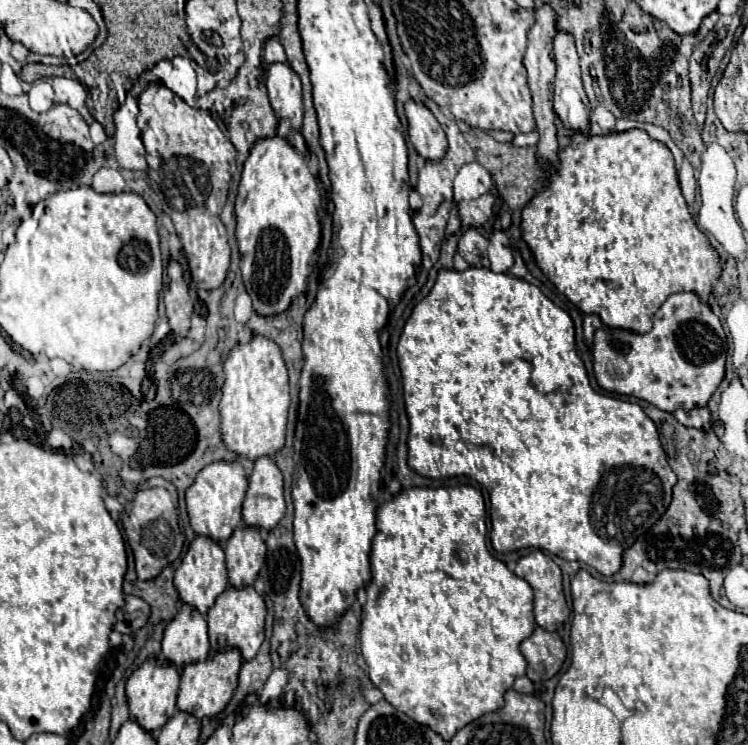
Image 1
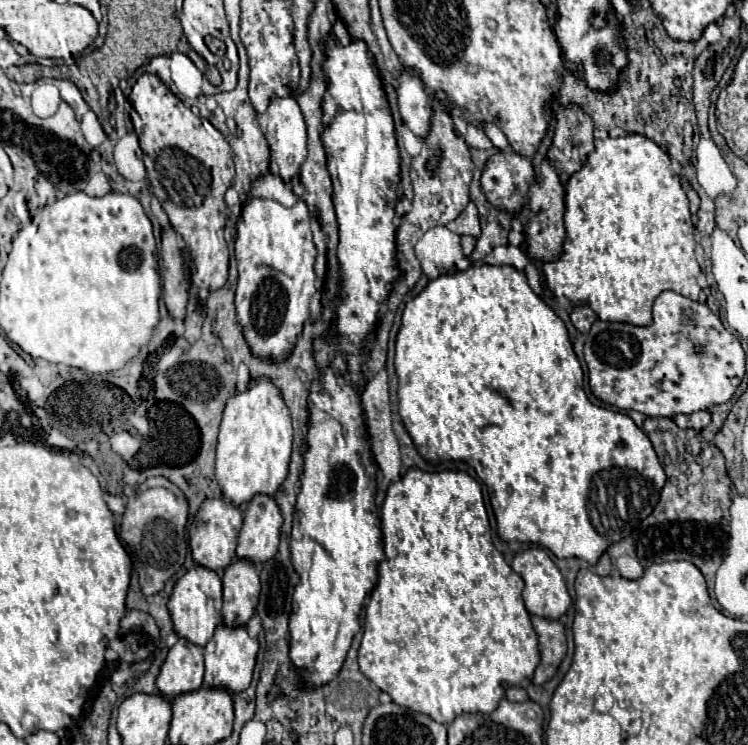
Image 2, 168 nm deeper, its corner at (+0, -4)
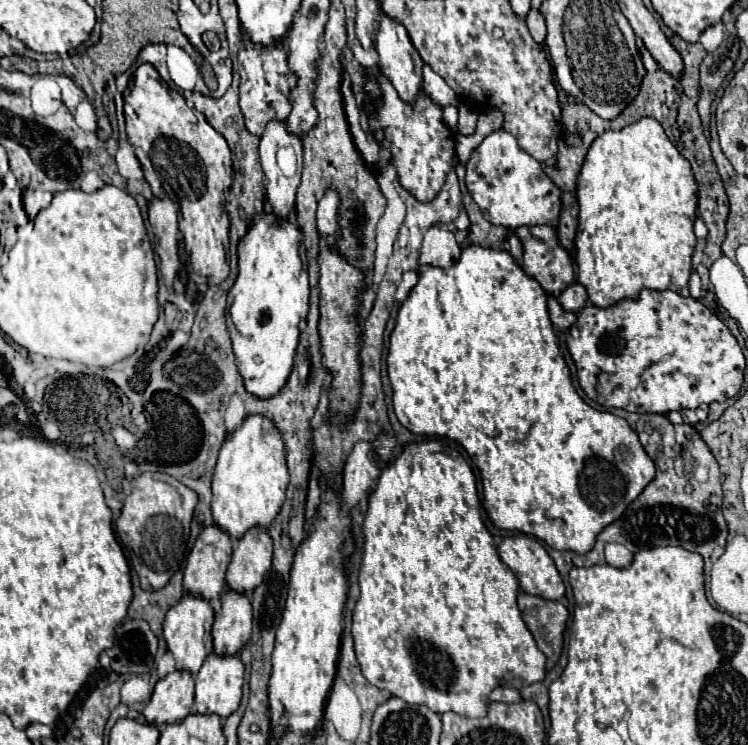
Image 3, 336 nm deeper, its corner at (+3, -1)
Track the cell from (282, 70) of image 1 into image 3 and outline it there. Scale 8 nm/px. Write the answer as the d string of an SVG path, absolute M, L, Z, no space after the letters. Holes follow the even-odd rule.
M278 119L268 121L260 137L260 161L262 161L262 171L266 175L266 199L278 217L288 217L294 209L296 187L300 185L300 175L302 175L302 159L304 159L302 139L300 135L288 131L288 121L278 121Z

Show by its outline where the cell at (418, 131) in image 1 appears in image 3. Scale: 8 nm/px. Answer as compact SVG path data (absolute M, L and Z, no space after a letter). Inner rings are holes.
M380 15L376 51L380 55L380 67L382 67L384 75L390 79L390 83L394 85L394 89L398 91L400 99L404 99L404 103L414 103L418 99L418 95L420 95L420 89L422 89L422 67L424 67L424 61L420 59L418 51L414 49L406 29L400 23L396 23L394 19L388 19L386 15Z

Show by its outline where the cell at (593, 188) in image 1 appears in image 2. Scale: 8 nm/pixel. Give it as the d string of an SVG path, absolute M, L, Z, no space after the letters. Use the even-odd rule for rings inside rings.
M629 134L629 136L621 136L621 138L605 138L605 140L595 140L595 152L589 154L585 166L575 172L567 186L565 186L565 228L567 228L567 238L563 244L563 254L559 260L555 262L547 262L543 266L547 284L551 288L551 292L561 298L569 298L573 304L581 304L587 302L595 314L599 316L599 320L607 320L607 322L629 322L635 326L649 326L651 324L651 304L653 300L665 292L665 290L673 290L673 292L681 292L681 296L687 296L691 300L699 298L699 284L697 284L697 274L701 272L701 266L695 258L695 236L693 236L693 220L691 220L691 212L689 212L689 200L687 194L681 188L681 180L679 176L673 172L671 168L671 160L669 154L665 152L665 148L661 148L659 144L655 144L651 138L647 138L645 134Z

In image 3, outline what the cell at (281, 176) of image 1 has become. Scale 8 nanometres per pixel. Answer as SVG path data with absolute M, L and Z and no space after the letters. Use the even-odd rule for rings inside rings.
M264 211L260 219L248 227L246 235L240 239L238 245L238 277L230 293L234 295L234 301L230 305L230 317L238 329L238 333L232 333L232 345L240 375L244 377L244 385L250 393L258 397L272 397L276 395L276 391L280 391L280 387L284 387L290 375L298 335L306 327L310 285L304 233L298 223L288 223L288 219L280 219L272 211Z

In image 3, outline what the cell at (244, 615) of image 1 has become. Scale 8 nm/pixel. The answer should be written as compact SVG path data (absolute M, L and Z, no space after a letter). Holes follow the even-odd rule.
M210 653L196 675L196 711L218 713L222 719L226 719L240 705L242 685L244 663L240 655Z

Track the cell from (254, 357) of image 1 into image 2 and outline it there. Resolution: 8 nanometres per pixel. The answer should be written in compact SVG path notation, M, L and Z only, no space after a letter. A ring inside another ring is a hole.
M261 378L259 382L249 384L245 392L235 392L223 412L215 460L215 476L223 498L241 510L257 494L275 498L289 474L291 446L293 428L289 408L285 406L281 392L269 380Z

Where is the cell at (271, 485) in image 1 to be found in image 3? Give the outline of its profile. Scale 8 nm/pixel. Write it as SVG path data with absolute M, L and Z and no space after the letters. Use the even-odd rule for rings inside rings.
M264 527L248 529L236 543L226 571L226 587L252 593L272 565L272 537Z

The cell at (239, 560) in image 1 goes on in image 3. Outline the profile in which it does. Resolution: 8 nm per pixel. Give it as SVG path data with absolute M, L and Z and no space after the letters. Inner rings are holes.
M230 587L220 595L220 609L212 625L214 651L218 655L232 655L250 641L252 633L252 603L246 593L238 593Z

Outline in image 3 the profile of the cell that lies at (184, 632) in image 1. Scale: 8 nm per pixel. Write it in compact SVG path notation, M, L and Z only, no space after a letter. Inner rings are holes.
M184 669L168 673L154 685L150 703L144 709L148 723L166 725L184 719L194 705L194 675Z

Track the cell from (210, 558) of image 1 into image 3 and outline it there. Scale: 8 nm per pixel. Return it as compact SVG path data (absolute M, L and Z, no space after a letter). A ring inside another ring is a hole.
M184 593L182 599L166 613L164 621L164 637L168 649L176 659L176 669L186 669L190 673L198 673L206 655L214 649L212 647L212 623L214 623L214 609L208 599L192 593Z

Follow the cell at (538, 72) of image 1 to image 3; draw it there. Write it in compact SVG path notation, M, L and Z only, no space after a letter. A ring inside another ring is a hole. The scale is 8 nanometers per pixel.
M554 225L518 227L516 235L518 235L518 239L522 241L522 247L524 247L524 255L522 255L524 271L528 271L528 275L532 275L544 287L546 293L560 295L568 285L574 283L574 259L568 253L568 249L564 249L560 245L558 231L556 231Z

